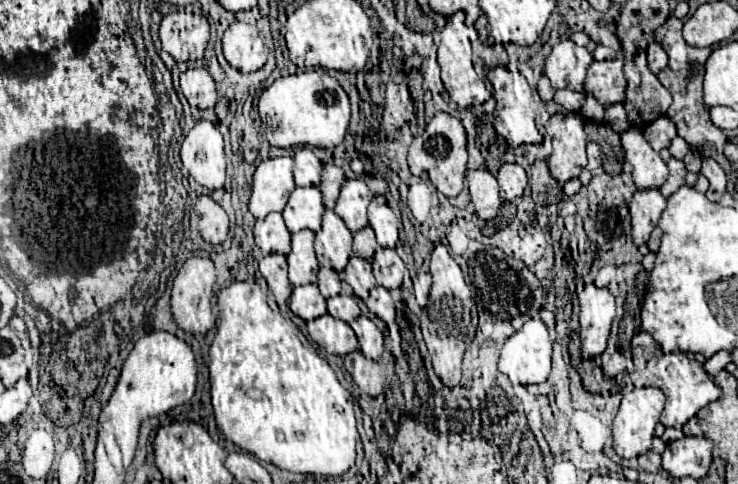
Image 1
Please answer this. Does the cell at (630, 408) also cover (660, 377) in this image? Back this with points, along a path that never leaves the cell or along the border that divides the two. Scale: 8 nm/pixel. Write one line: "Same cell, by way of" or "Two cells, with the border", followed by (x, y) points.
Two cells, with the border (632, 387), (654, 387), (660, 388), (660, 390), (664, 391), (664, 394), (666, 395), (666, 405), (664, 411), (662, 412), (660, 423)

